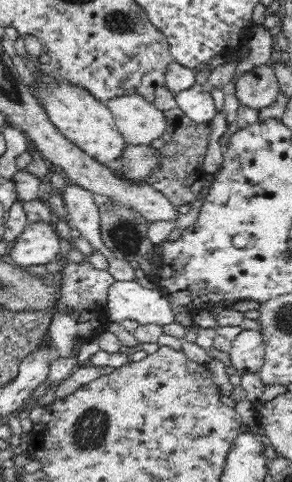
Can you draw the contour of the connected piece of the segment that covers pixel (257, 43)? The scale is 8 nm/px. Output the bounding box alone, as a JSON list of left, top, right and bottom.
[237,26,273,76]

